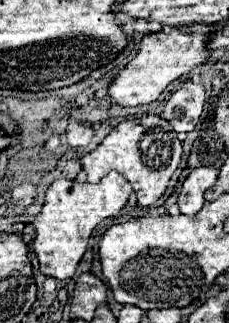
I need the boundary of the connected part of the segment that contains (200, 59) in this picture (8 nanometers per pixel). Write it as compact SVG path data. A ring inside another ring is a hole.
M199 24L195 28L195 32L185 30L185 28L171 28L167 32L167 36L165 36L165 32L145 36L141 42L139 54L127 64L125 70L119 72L119 76L111 84L109 96L119 106L141 106L141 104L155 102L171 82L175 82L183 74L191 72L193 68L197 68L209 60L211 32L213 32L213 26Z

